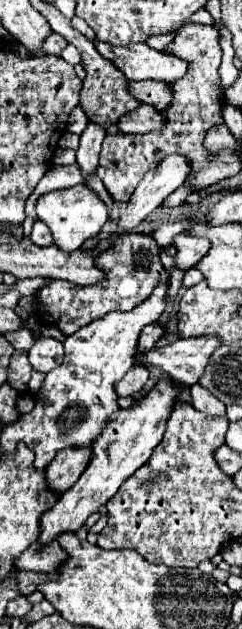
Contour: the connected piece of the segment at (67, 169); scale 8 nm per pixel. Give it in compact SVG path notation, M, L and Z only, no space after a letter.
M52 166L50 172L38 182L34 194L30 194L30 202L26 202L26 214L36 220L34 216L34 204L38 200L38 196L54 190L54 188L70 188L70 186L76 186L82 182L82 176L80 176L80 170L78 166Z

